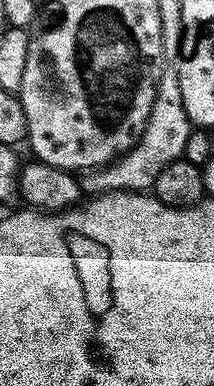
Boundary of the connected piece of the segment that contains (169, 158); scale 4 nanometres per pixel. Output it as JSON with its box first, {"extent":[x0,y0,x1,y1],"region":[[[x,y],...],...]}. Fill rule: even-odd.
{"extent":[79,68,192,196],"region":[[[174,68],[164,69],[162,76],[159,78],[159,94],[155,98],[153,112],[149,112],[149,120],[145,124],[145,132],[137,140],[137,144],[128,154],[124,154],[122,158],[117,158],[114,162],[102,168],[96,168],[84,173],[79,178],[80,188],[82,188],[84,195],[87,196],[114,194],[116,190],[130,190],[132,192],[150,191],[155,185],[157,176],[161,176],[161,172],[165,172],[165,168],[169,168],[169,164],[173,164],[183,157],[185,144],[189,140],[192,129],[189,116],[185,112],[185,100],[181,100],[181,84],[177,80],[177,72]]]}

